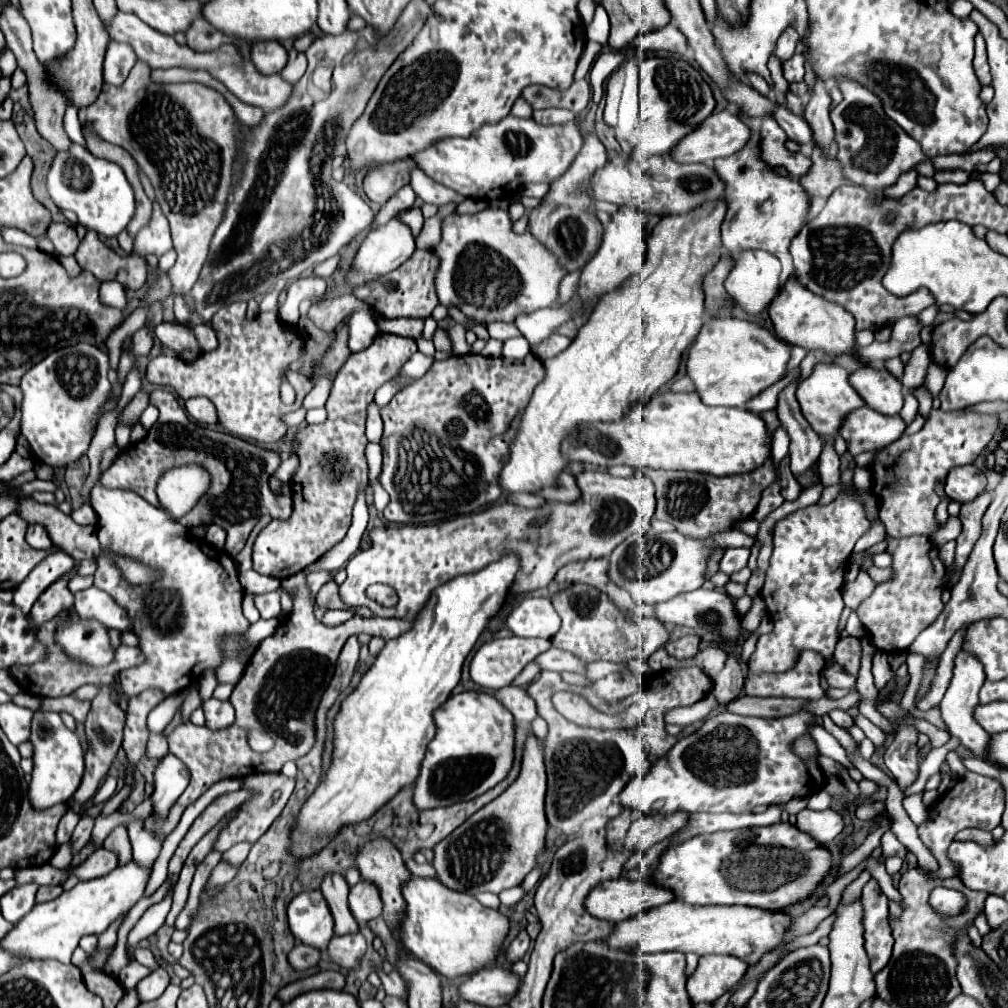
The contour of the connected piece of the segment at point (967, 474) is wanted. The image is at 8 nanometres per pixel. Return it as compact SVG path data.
M961 466L949 472L949 478L945 482L945 494L951 500L963 504L983 494L985 486L987 486L987 478L977 466Z

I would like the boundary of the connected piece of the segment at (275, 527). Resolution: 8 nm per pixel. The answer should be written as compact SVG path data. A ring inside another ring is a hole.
M379 334L369 348L351 354L341 366L325 406L329 410L329 418L323 424L305 426L295 434L301 468L291 480L293 514L287 520L271 520L259 532L253 544L255 572L275 576L279 580L289 578L305 570L345 538L359 486L367 484L367 408L373 402L375 390L393 378L399 366L407 362L415 352L417 342L413 338Z

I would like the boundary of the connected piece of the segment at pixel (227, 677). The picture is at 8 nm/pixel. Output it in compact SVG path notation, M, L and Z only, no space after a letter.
M225 656L225 662L221 664L221 668L215 668L217 672L217 680L221 682L233 682L237 684L241 674L245 670L245 662L229 662L229 656Z

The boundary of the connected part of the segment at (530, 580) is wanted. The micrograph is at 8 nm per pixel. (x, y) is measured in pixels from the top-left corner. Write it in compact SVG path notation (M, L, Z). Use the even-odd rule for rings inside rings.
M581 472L577 474L577 482L581 486L583 498L577 504L559 504L559 502L547 502L541 508L529 510L521 508L509 502L499 502L495 506L489 506L481 512L461 516L455 520L447 520L441 524L431 524L431 526L389 526L389 528L373 528L371 530L371 548L357 552L349 562L347 562L347 580L339 586L345 588L345 604L349 606L367 606L375 616L383 618L409 618L409 614L417 614L421 606L425 606L431 590L437 586L445 584L449 578L457 574L469 574L485 568L489 562L495 562L501 552L515 552L519 554L521 568L515 576L515 582L511 586L511 594L521 594L521 592L531 592L537 588L545 588L557 574L561 566L573 560L587 560L587 558L603 558L613 552L627 536L631 534L645 534L651 526L651 518L655 514L655 486L651 478L645 474L637 474L633 478L615 478L609 472ZM577 514L587 514L579 520ZM383 582L391 586L399 602L393 608L385 608L371 600L367 596L367 588L371 584Z

